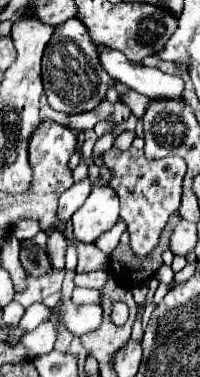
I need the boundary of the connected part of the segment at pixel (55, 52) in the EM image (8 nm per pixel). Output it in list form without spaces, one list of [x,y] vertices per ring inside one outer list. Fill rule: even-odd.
[[[69,19],[61,27],[55,27],[43,53],[43,87],[49,107],[57,111],[57,105],[99,105],[111,85],[113,81],[97,63],[97,47],[89,43],[85,27],[81,27],[77,19]]]

